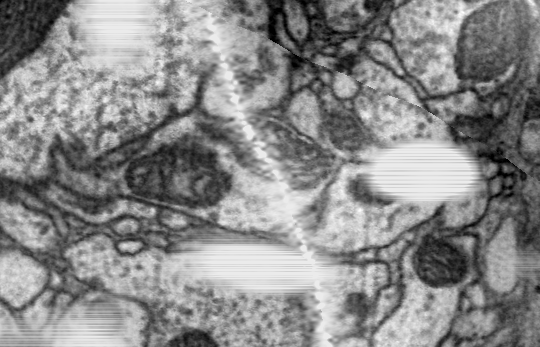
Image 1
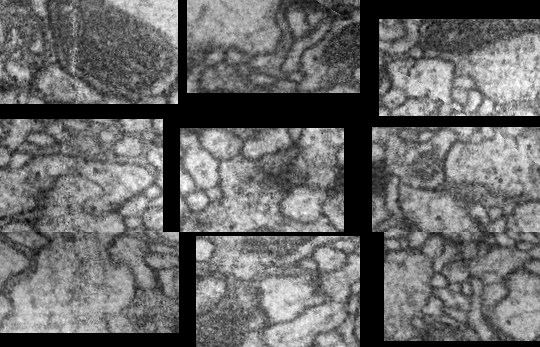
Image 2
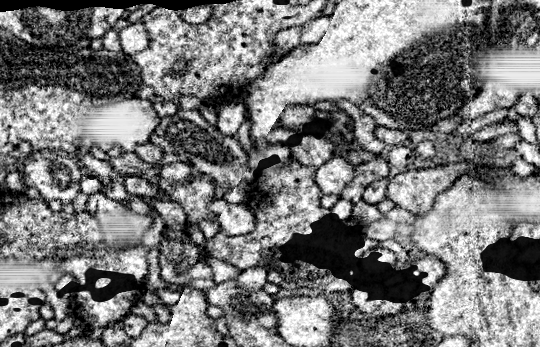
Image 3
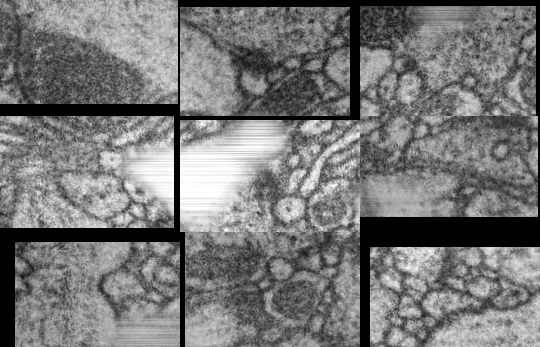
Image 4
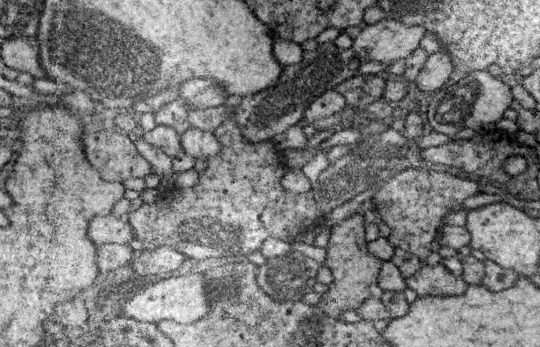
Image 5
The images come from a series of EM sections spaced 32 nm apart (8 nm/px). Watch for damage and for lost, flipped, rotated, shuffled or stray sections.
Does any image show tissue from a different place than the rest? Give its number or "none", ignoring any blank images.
1

